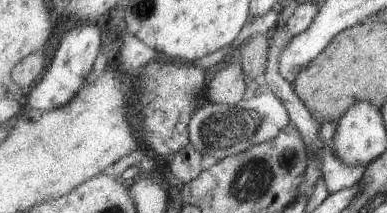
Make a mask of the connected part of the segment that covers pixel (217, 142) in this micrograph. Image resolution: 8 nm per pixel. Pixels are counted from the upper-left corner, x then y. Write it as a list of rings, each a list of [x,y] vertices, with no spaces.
[[[272,91],[257,92],[252,98],[244,98],[239,104],[219,104],[208,100],[198,108],[189,123],[191,144],[204,156],[210,155],[217,161],[238,155],[255,145],[274,139],[284,126],[292,123],[291,115],[284,102]]]

